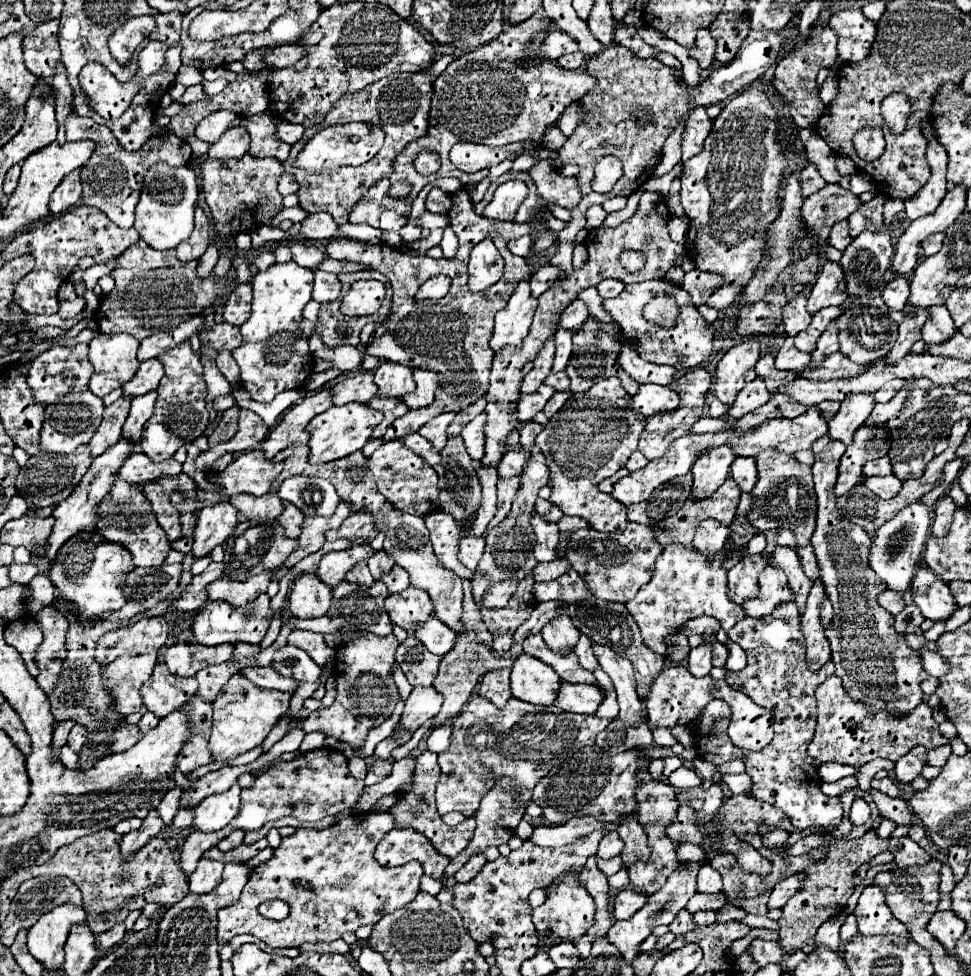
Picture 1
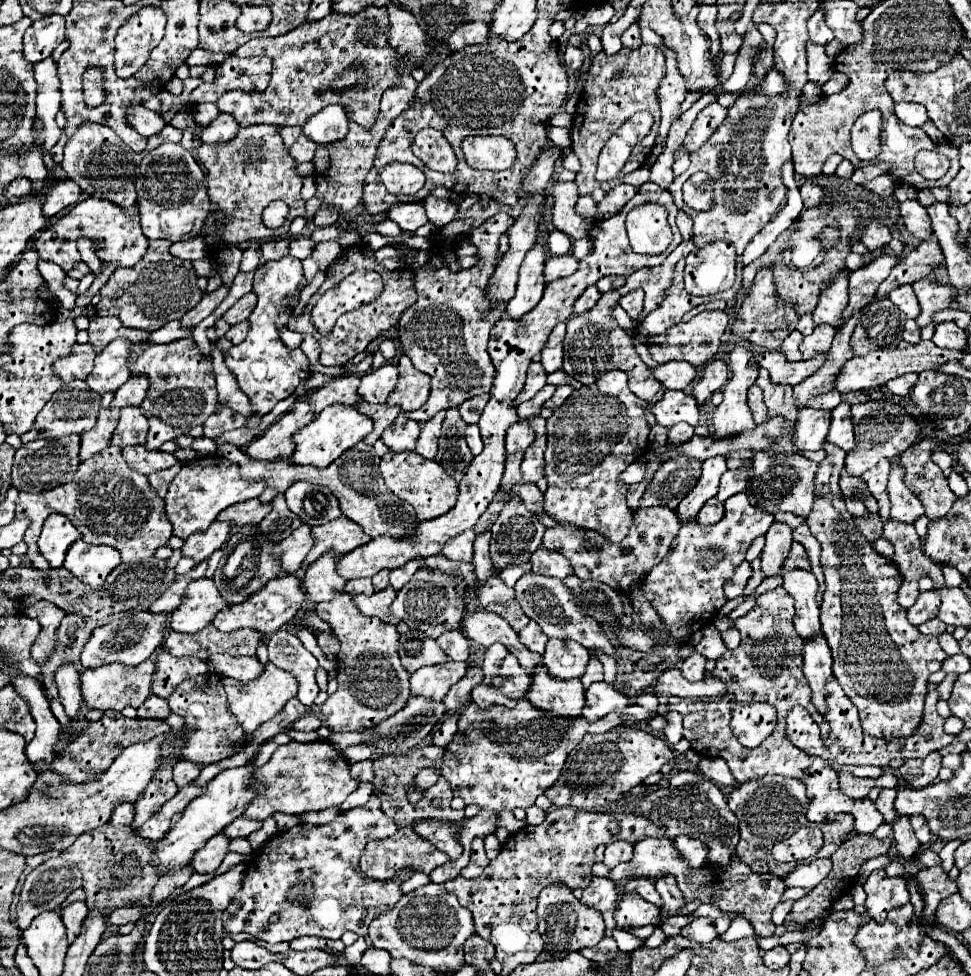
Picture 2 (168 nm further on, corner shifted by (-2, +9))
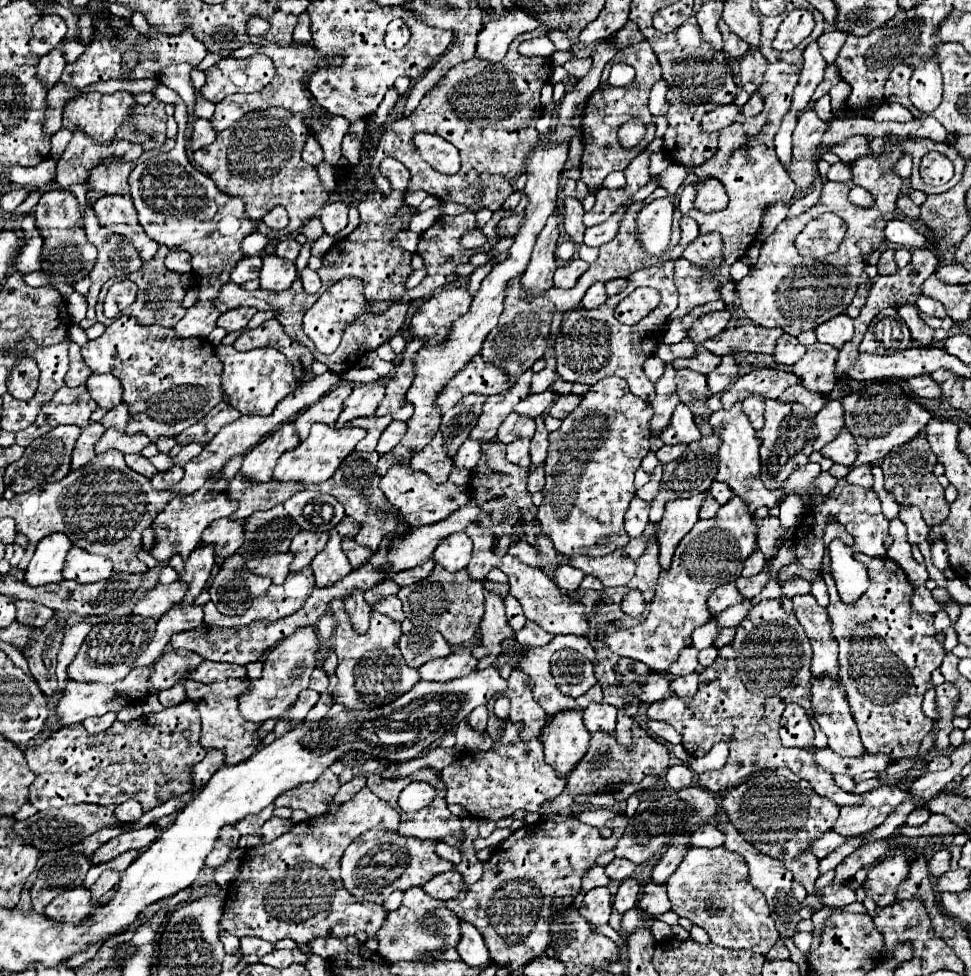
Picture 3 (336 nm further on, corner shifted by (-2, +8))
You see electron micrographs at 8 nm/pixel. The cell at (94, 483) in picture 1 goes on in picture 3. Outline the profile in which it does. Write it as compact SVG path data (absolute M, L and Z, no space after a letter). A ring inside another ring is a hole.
M60 532L40 540L38 548L26 568L24 582L28 586L44 586L44 584L60 582L64 556L68 554L70 548L72 548L72 542L68 540L68 536L64 536Z

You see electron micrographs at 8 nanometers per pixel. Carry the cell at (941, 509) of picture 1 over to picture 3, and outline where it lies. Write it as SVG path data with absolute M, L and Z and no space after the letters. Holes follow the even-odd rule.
M916 436L900 448L888 452L888 456L884 456L884 460L880 462L886 492L892 494L900 506L918 506L928 526L940 524L948 516L950 508L950 504L944 500L944 488L938 484L938 478L934 474L934 466L936 454L930 450L930 444L924 436Z

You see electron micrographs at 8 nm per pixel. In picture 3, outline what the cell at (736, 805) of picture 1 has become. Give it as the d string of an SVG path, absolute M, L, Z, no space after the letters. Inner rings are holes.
M788 768L768 770L756 776L746 778L742 784L730 788L724 794L724 812L734 828L742 834L744 840L752 840L756 848L764 840L800 840L800 852L812 844L814 838L822 836L834 824L838 816L838 806L830 800L818 800L816 794L804 794L806 780L792 774Z

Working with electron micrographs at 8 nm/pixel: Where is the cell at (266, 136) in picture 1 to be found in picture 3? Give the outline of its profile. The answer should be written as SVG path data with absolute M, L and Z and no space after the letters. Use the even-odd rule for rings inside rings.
M308 136L306 146L304 146L304 150L302 150L302 158L304 158L304 162L308 162L308 164L312 164L312 166L318 166L318 164L324 160L322 146L316 142L314 136Z

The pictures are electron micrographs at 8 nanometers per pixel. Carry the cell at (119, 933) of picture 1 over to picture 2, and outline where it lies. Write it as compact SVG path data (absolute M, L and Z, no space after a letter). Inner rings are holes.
M124 907L124 909L114 909L108 917L108 923L114 927L126 925L126 923L136 923L140 919L140 909L136 907Z

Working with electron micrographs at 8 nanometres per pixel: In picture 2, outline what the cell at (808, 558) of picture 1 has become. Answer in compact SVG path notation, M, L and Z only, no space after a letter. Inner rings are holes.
M794 541L794 543L792 543L792 549L790 549L790 553L788 553L788 559L784 561L784 573L790 571L790 569L796 569L796 567L810 571L810 561L808 561L806 549L804 549L800 543Z

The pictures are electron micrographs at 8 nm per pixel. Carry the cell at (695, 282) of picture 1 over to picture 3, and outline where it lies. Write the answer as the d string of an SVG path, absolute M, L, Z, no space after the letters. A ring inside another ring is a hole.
M700 234L694 242L688 244L688 248L682 254L688 262L698 264L706 270L714 270L714 266L720 262L722 256L722 240L720 234Z

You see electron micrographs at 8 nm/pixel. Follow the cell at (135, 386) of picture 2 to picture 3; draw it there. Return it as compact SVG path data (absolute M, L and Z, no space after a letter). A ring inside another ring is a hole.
M120 402L118 406L114 406L112 410L106 412L106 416L100 420L100 424L104 424L104 428L116 428L122 432L128 424L128 418L130 418L128 406L124 402Z

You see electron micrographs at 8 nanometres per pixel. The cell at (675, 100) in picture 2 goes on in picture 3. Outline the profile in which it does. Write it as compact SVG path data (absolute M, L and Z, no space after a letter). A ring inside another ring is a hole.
M660 80L654 88L652 88L652 94L650 94L650 110L654 114L664 114L668 108L668 102L666 102L666 86L664 82Z

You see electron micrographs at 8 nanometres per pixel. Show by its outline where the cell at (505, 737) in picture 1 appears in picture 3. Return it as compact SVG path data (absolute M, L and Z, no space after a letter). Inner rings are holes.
M504 720L502 738L490 752L480 752L472 758L468 756L466 764L464 760L456 760L446 766L440 772L448 790L446 802L464 806L472 818L488 818L496 822L518 810L538 812L544 802L554 800L564 790L564 780L560 780L560 776L552 772L552 766L544 762L542 742L530 740L530 744L524 744L518 732L516 724Z

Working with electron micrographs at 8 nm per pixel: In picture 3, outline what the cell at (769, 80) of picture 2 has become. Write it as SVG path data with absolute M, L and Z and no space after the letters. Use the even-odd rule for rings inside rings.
M758 92L752 94L752 98L742 106L742 114L744 116L758 116L762 110L762 98L758 96Z

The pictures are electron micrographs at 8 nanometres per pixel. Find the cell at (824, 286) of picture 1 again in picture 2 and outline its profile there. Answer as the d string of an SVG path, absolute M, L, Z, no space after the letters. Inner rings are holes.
M848 269L838 271L836 279L832 279L832 283L828 283L828 287L820 293L820 301L812 313L816 325L828 323L832 327L838 327L840 313L848 305L848 275Z

